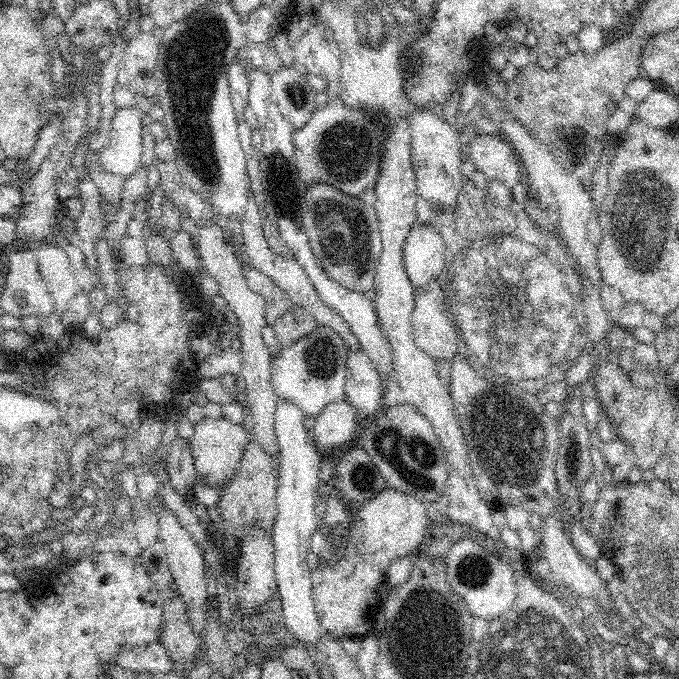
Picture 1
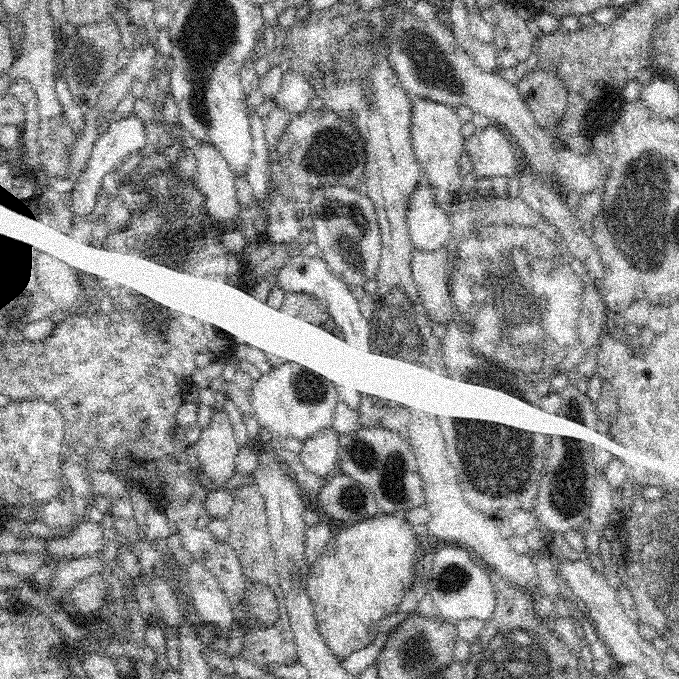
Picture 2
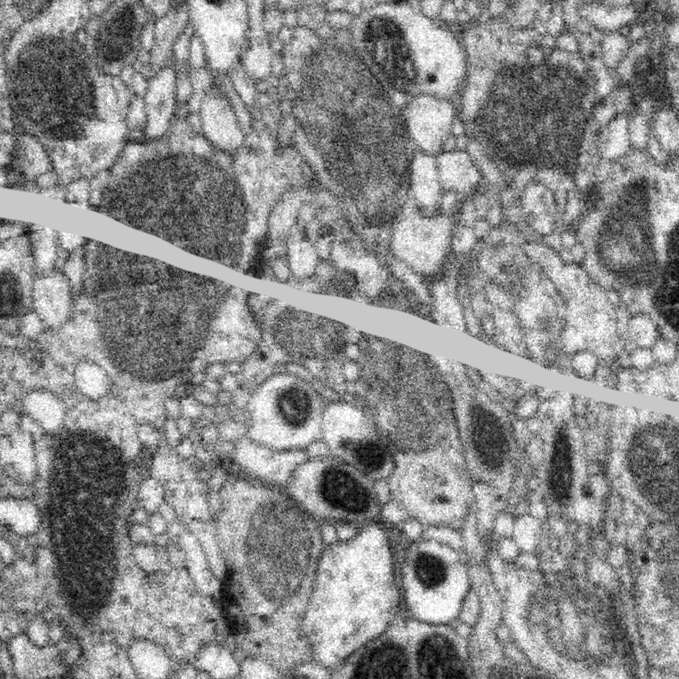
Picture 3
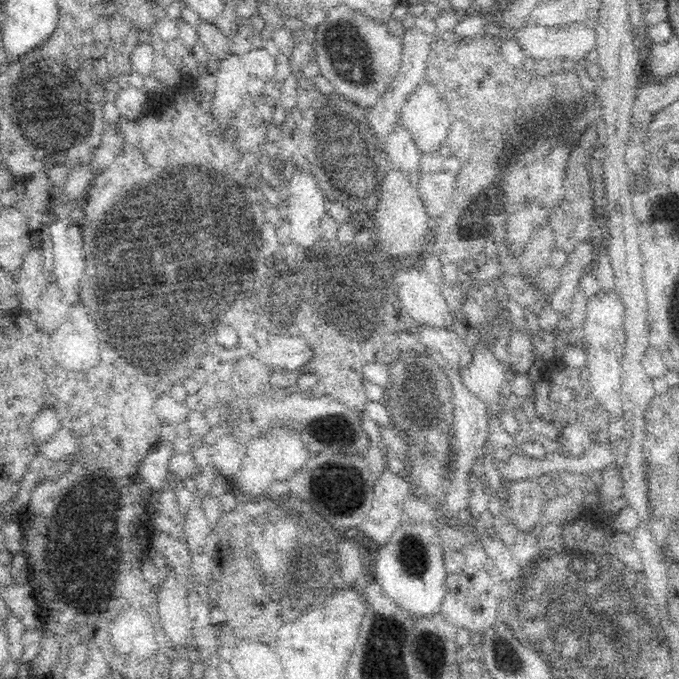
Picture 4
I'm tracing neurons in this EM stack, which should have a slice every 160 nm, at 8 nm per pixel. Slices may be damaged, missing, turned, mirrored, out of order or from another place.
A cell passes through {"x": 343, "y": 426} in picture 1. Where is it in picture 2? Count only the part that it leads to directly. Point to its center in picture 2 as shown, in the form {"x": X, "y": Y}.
{"x": 318, "y": 456}

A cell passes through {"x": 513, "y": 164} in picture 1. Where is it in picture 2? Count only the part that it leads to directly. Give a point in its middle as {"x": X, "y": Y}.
{"x": 491, "y": 156}

